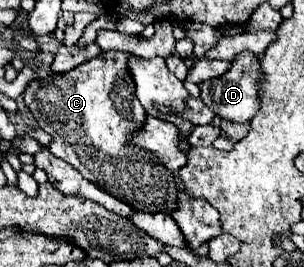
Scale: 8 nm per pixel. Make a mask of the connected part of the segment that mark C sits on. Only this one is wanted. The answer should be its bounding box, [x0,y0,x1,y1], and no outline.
[22,55,178,213]

